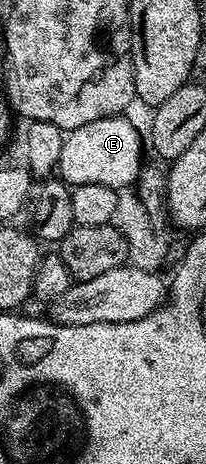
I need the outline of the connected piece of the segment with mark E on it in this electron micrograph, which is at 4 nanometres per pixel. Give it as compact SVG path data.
M127 116L93 120L81 128L70 131L63 139L61 160L57 174L68 186L81 184L105 184L116 190L122 186L134 186L139 181L143 161L145 142L139 139L139 130L127 119Z

